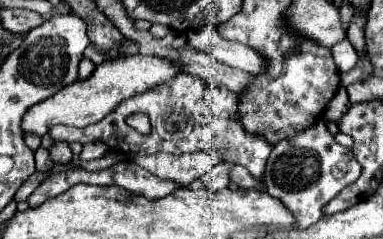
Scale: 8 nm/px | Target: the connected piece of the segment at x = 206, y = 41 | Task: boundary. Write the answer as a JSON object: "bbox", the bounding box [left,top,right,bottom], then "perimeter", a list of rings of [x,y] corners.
{"bbox":[189,27,265,75],"perimeter":[[[203,27],[199,33],[191,33],[189,43],[193,49],[211,55],[215,61],[243,69],[251,75],[257,75],[265,69],[265,59],[253,47],[223,39],[215,27]]]}

